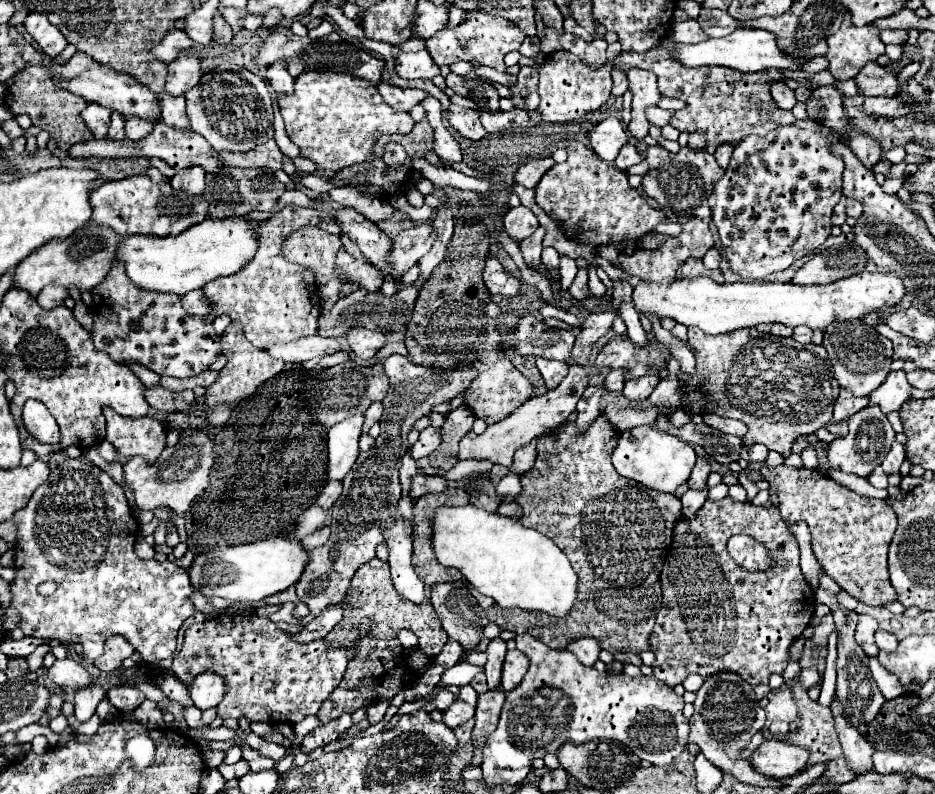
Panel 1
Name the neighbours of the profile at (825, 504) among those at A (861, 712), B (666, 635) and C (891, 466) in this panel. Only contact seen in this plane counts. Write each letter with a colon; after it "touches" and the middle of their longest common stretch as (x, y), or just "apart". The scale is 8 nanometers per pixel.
A: touches (833, 579)
B: touches (779, 514)
C: apart

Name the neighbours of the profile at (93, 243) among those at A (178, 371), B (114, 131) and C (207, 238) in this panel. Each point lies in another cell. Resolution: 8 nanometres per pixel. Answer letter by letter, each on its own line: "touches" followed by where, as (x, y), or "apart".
A: touches (101, 280)
B: apart
C: touches (114, 249)

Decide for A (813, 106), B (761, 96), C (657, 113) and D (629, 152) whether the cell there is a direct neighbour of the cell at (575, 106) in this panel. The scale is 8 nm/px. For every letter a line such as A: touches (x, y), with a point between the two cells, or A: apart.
A: apart
B: touches (615, 56)
C: apart
D: apart

